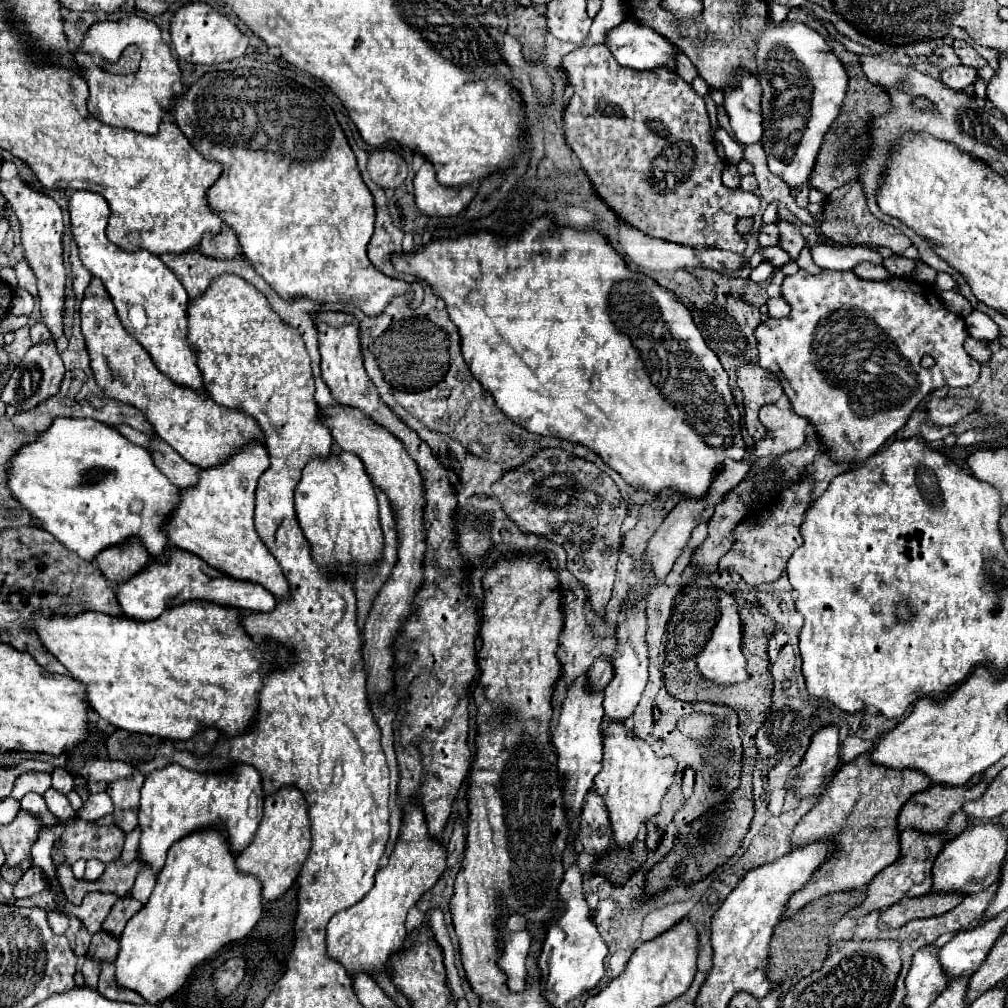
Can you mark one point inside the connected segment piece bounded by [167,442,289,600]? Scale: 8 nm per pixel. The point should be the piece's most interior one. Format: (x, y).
(214, 521)

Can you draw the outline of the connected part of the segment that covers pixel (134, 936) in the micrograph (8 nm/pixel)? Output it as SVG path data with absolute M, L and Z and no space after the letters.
M189 834L169 848L165 870L157 876L155 890L149 902L127 922L119 938L119 954L115 958L115 982L123 988L135 990L147 1002L157 1004L175 996L187 982L191 970L215 956L225 944L245 938L257 924L263 912L261 882L249 874L237 872L235 858L225 850L221 834Z

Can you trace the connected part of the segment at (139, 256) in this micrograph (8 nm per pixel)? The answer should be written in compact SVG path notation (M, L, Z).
M75 190L69 194L71 232L79 246L79 258L85 268L97 276L117 308L125 330L151 354L155 366L173 382L205 394L201 370L195 364L195 354L187 342L187 294L177 276L159 260L159 256L145 250L125 252L107 240L105 228L109 220L109 206L105 198L91 190Z

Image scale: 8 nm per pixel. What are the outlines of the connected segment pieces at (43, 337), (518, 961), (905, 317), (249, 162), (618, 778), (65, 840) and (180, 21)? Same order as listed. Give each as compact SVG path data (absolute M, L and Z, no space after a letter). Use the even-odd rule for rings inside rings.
M37 322L37 324L31 328L31 342L33 342L33 344L47 342L49 338L51 338L51 334L49 334L49 328L47 328L43 322Z
M527 930L513 932L503 942L503 954L499 958L499 966L501 970L507 972L509 988L513 992L521 992L525 988L525 978L527 978L525 962L527 962L529 948L531 948L531 936Z
M799 270L795 276L785 278L781 292L791 304L791 314L779 320L771 318L757 326L759 364L781 378L783 388L789 390L793 412L815 426L823 448L835 462L865 462L891 434L907 424L917 404L929 392L943 386L973 386L981 374L981 364L977 360L971 364L971 356L963 350L963 342L969 338L965 320L945 310L931 286L925 290L915 280L897 276L863 280L851 270L825 270L821 274ZM923 356L933 356L935 366L923 368Z
M213 68L173 100L171 114L195 150L221 162L223 172L207 192L209 206L235 230L243 256L281 298L305 294L319 304L355 300L365 314L377 316L393 296L411 288L405 280L379 272L367 258L375 202L331 106L315 90L271 70Z
M605 720L603 734L603 768L595 776L595 790L607 806L615 844L619 848L633 848L633 842L647 820L659 812L663 794L671 786L677 764L671 758L657 758L649 744L627 734L625 724Z
M75 818L67 824L61 838L55 840L51 850L51 860L55 866L67 864L73 866L77 860L99 860L103 864L111 864L119 858L123 850L121 830L117 826L93 824L81 818Z
M193 2L179 8L171 20L169 34L175 56L179 60L185 60L187 64L219 64L239 58L247 50L247 36L241 34L241 30L233 22L229 22L225 16L203 2Z

